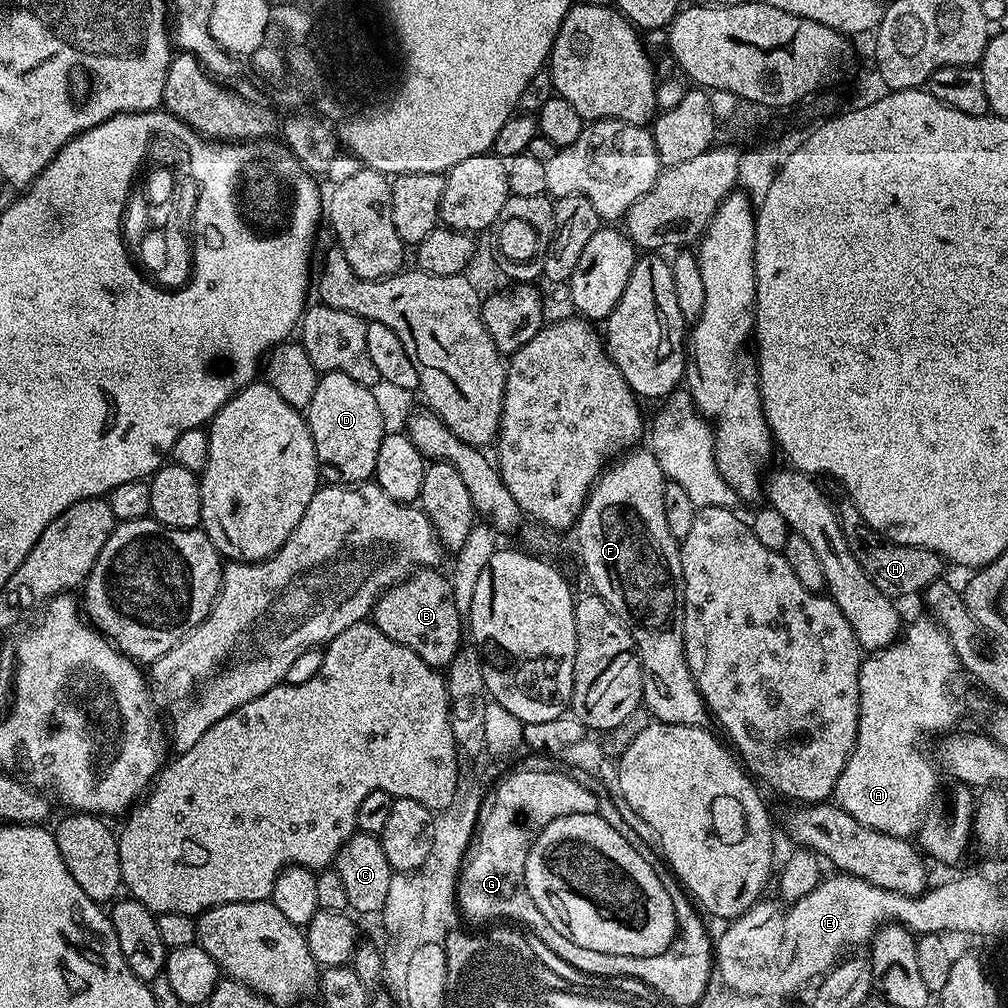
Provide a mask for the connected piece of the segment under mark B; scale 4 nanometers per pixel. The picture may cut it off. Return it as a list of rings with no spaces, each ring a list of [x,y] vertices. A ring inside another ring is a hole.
[[[421,568],[407,580],[395,584],[381,596],[370,613],[378,630],[394,642],[414,650],[422,662],[437,670],[447,669],[462,645],[460,638],[460,616],[454,604],[452,582],[447,575],[433,568]]]

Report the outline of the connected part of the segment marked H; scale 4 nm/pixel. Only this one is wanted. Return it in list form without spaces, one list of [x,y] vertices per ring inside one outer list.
[[[844,502],[844,505],[839,505],[838,515],[842,530],[848,537],[850,554],[854,554],[854,558],[858,558],[858,566],[862,566],[862,570],[866,570],[870,582],[874,582],[874,586],[878,586],[878,590],[882,594],[893,598],[912,596],[915,592],[917,595],[923,593],[925,588],[945,575],[946,564],[938,553],[925,548],[893,544],[891,540],[885,540],[871,530],[866,531],[864,520],[852,503]]]

